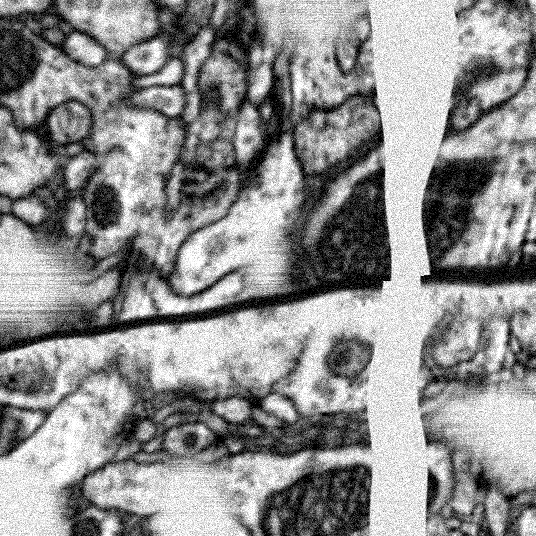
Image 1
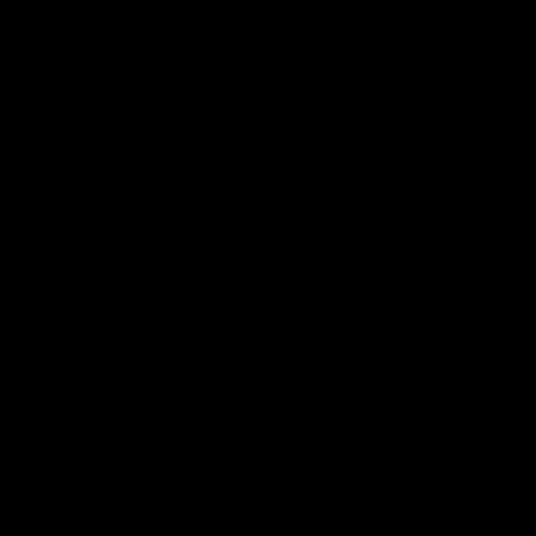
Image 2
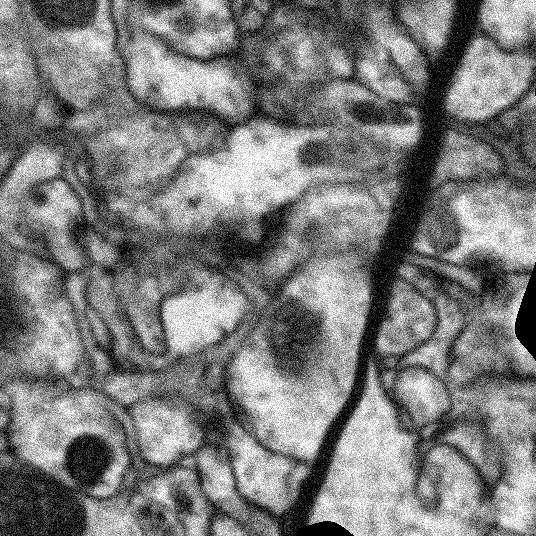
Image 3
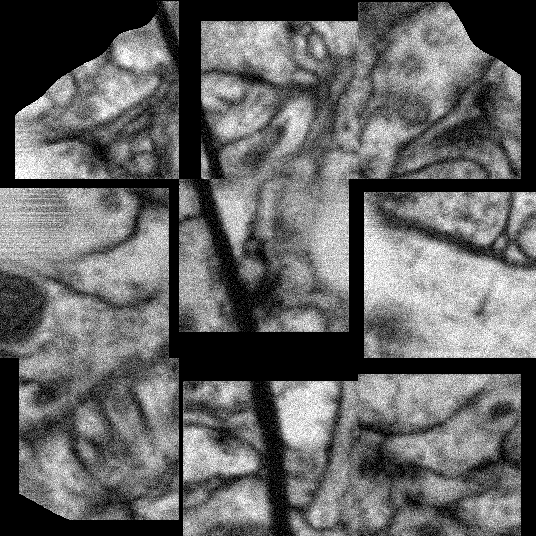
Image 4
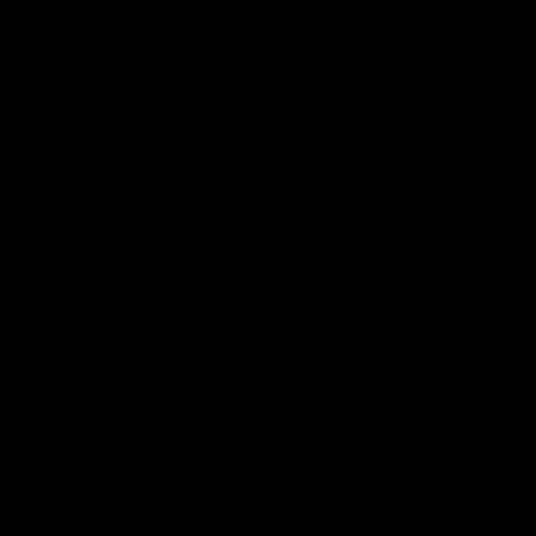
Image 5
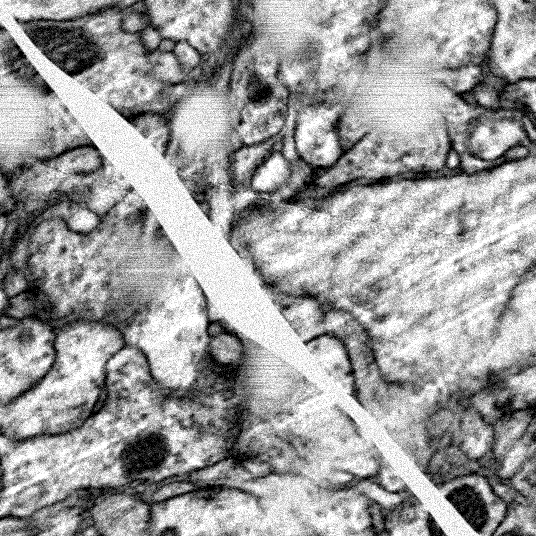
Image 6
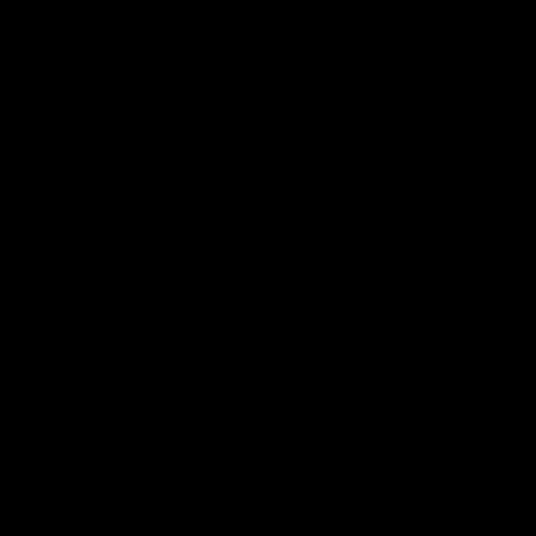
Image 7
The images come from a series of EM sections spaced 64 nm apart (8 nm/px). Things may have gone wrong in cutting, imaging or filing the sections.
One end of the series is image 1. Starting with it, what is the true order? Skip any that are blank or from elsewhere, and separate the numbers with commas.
1, 3, 4, 6

